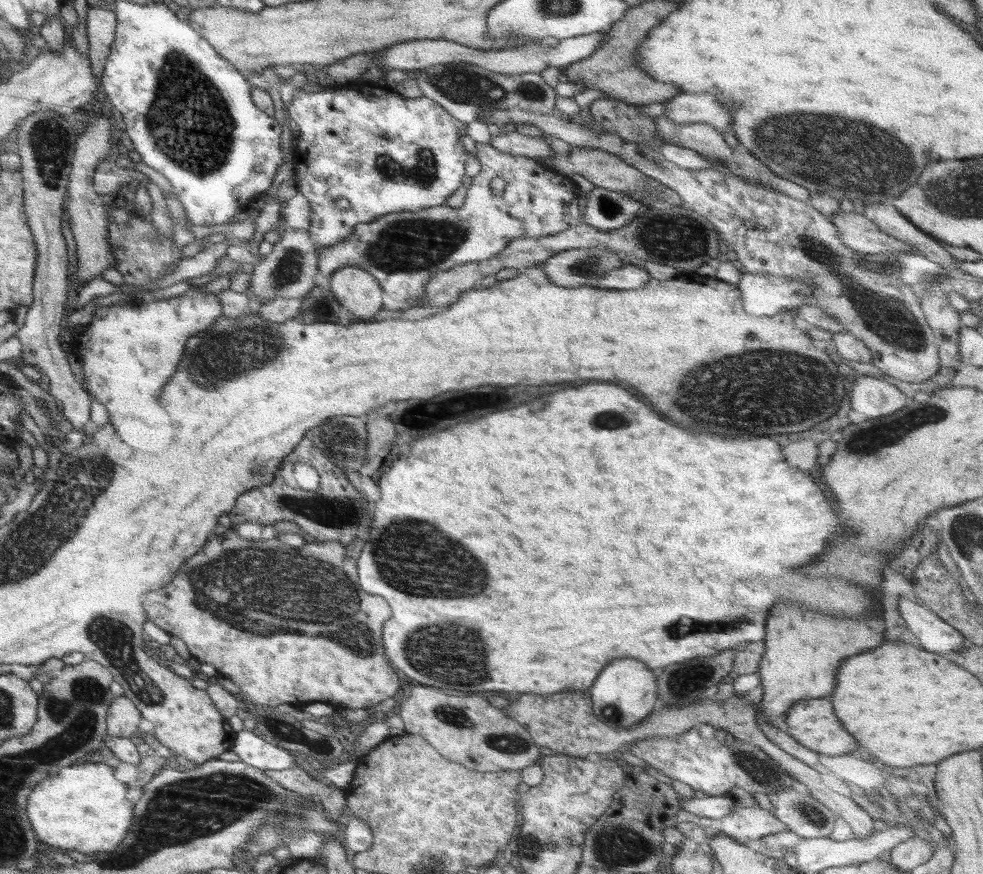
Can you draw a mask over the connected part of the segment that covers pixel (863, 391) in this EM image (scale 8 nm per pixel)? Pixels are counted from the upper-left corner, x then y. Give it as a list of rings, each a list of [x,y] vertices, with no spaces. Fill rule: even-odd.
[[[868,375],[858,377],[850,392],[851,410],[872,420],[880,416],[890,416],[902,410],[909,402],[898,387]]]

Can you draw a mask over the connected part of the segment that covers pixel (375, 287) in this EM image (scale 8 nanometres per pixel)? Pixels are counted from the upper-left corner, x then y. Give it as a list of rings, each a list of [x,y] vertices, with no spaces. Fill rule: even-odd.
[[[355,266],[337,268],[331,274],[336,300],[356,318],[373,320],[383,313],[382,287],[369,272]]]

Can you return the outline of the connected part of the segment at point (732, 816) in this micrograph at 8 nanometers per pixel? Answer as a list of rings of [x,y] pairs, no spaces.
[[[759,806],[738,807],[721,818],[720,832],[743,845],[784,831],[788,831],[786,825],[782,824],[772,811]]]

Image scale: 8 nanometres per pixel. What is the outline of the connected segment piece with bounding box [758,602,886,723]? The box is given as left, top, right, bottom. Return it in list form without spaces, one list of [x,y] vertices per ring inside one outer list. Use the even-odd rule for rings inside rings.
[[[778,602],[767,618],[763,643],[766,650],[760,660],[760,684],[764,690],[759,703],[769,723],[773,718],[784,720],[786,711],[796,702],[826,697],[834,690],[834,672],[848,656],[866,652],[884,642],[884,618],[866,614],[858,620],[818,616],[804,604]]]

